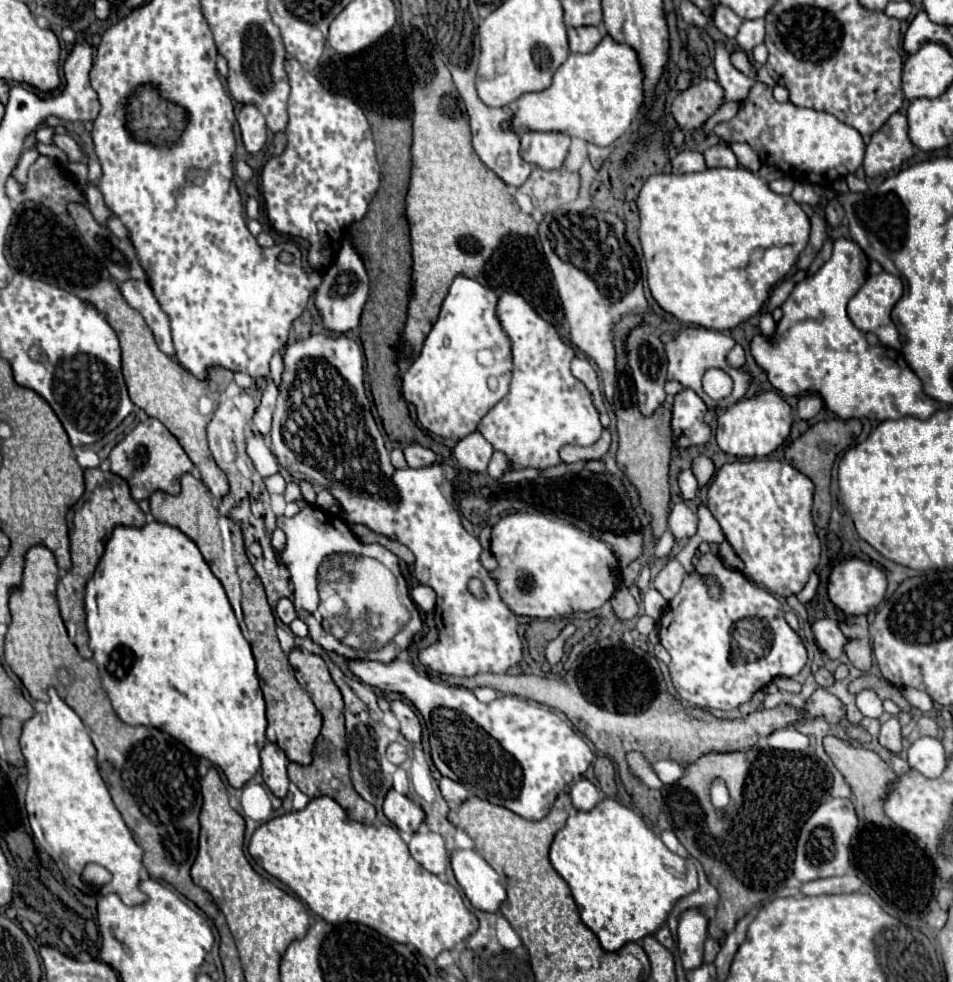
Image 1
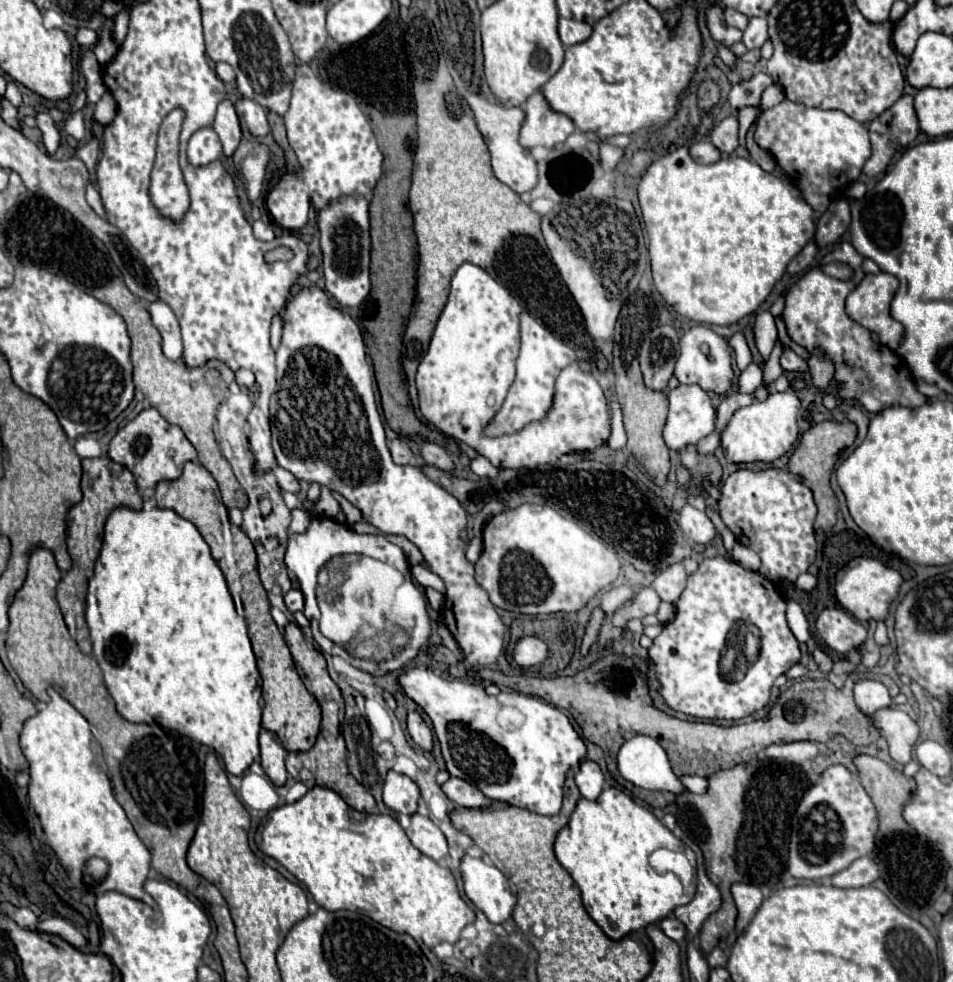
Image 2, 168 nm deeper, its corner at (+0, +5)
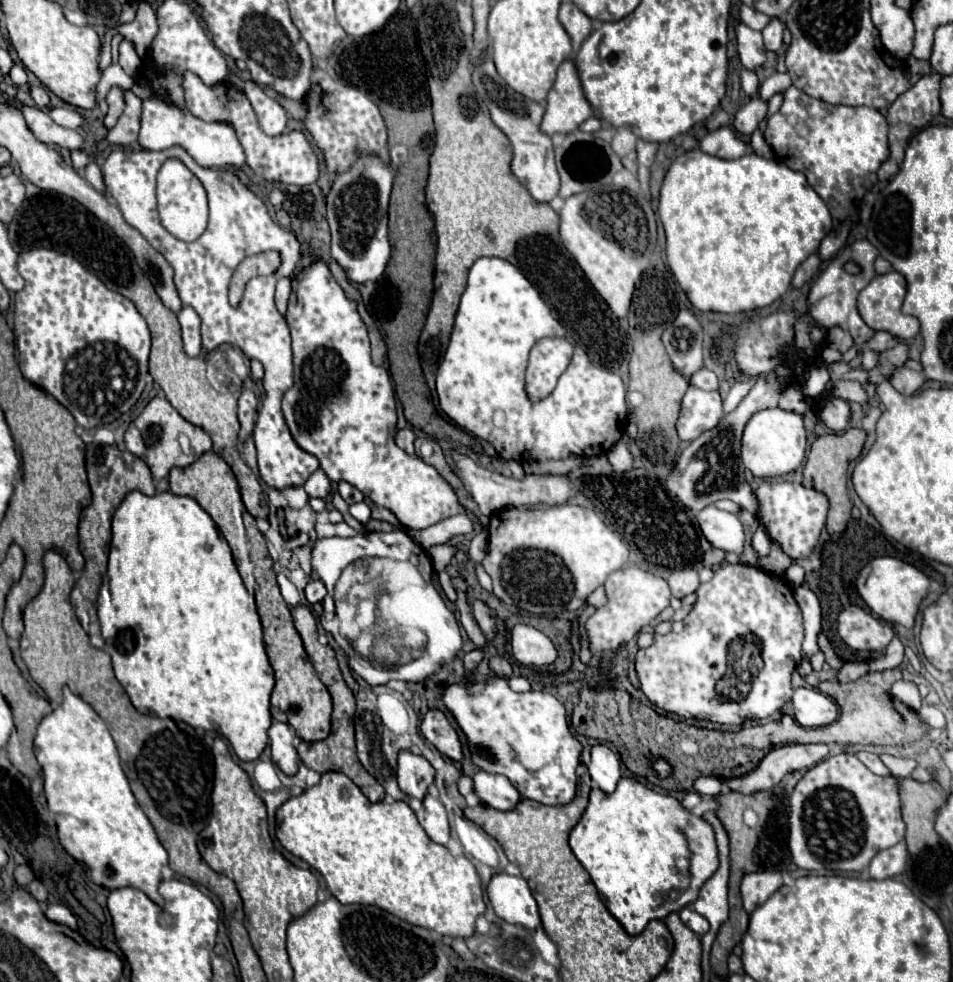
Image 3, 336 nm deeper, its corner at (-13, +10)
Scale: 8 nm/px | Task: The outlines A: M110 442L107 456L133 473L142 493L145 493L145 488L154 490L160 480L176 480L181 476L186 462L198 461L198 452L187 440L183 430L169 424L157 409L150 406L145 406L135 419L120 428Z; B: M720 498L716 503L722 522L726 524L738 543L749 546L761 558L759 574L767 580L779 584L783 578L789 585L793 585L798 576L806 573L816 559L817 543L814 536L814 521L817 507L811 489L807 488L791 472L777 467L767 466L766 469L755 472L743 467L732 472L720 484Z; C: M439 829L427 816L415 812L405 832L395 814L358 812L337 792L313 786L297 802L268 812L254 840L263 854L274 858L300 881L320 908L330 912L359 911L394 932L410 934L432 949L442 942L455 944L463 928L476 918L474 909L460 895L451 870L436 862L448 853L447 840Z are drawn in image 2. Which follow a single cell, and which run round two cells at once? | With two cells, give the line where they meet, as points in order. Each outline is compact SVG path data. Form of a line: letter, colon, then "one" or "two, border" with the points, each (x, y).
A: one
B: one
C: two, border (405, 832), (408, 839), (422, 853), (435, 861)

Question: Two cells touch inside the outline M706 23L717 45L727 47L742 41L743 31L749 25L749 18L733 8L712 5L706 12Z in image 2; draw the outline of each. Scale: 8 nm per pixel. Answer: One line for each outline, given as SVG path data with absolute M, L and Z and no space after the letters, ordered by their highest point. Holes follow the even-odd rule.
M721 4L712 5L706 12L706 23L717 45L727 47L742 41L743 31L725 23L724 8Z
M724 8L724 18L725 23L728 26L732 26L732 28L736 28L738 30L744 31L749 25L749 18L741 12L737 12L737 10L733 10L733 8Z

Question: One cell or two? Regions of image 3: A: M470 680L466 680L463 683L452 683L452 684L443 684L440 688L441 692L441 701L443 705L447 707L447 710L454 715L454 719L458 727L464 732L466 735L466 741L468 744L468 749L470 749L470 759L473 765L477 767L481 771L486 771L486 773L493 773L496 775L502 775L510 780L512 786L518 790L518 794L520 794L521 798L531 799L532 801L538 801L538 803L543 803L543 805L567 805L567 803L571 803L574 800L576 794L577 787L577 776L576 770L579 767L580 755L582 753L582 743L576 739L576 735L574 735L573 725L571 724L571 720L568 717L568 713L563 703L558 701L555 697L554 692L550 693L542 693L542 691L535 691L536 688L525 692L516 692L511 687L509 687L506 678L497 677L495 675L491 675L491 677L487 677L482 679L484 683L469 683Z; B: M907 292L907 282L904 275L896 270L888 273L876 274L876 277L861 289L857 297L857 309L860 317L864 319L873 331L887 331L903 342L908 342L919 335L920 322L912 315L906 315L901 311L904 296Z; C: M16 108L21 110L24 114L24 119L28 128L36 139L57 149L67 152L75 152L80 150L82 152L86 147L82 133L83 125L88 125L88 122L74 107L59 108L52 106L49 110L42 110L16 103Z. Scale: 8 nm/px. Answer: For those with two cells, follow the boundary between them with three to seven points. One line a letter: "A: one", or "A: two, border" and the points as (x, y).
A: one
B: one
C: two, border (49, 110), (48, 115), (57, 124), (79, 130)

